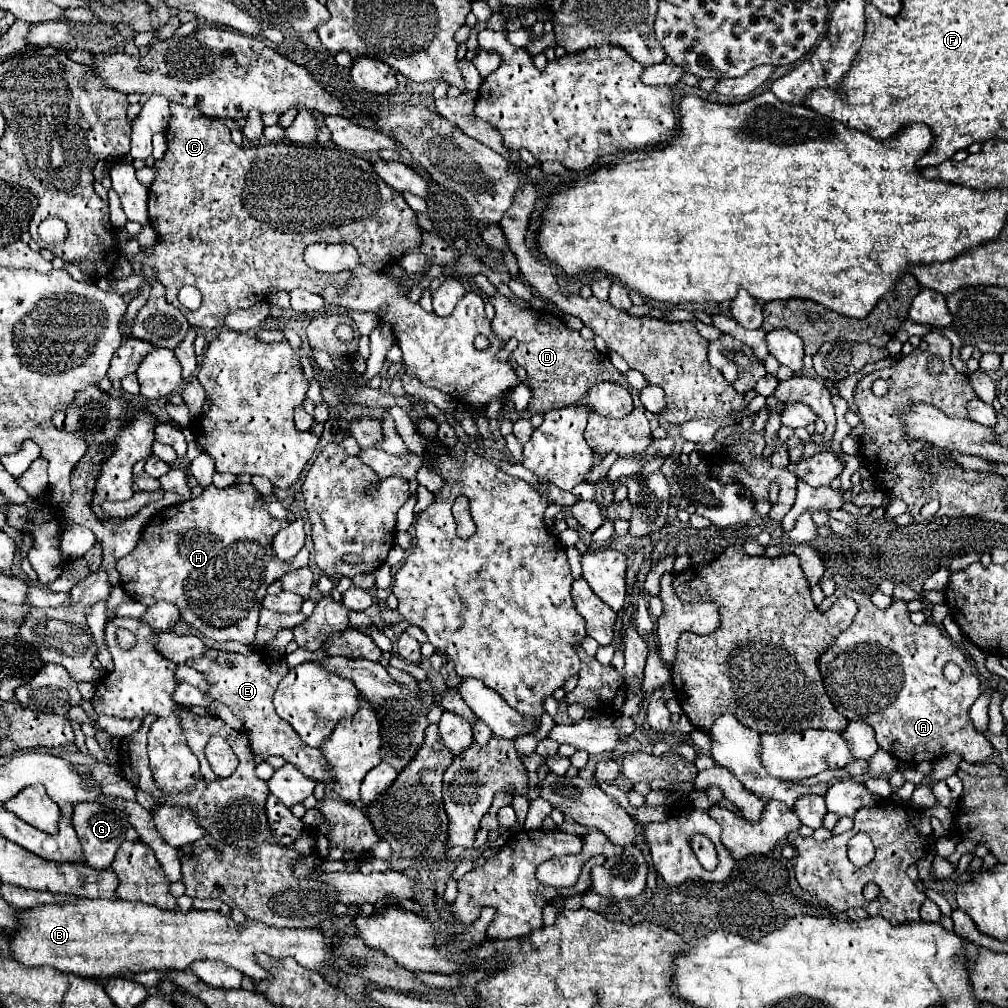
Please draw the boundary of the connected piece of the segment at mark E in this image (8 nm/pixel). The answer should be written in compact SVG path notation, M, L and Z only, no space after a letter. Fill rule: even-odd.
M228 653L228 657L231 660L230 665L220 665L210 657L190 659L188 665L194 667L196 671L200 671L208 681L212 681L212 689L208 691L208 695L212 699L228 705L244 721L244 727L250 731L248 739L250 739L250 749L254 755L258 755L258 753L262 753L266 757L280 755L288 763L296 765L302 773L306 773L306 777L316 779L332 789L334 787L334 773L330 769L330 763L322 755L322 751L302 743L300 737L290 727L290 723L282 721L274 711L272 695L276 693L276 687L282 681L282 677L286 677L286 673L288 673L286 661L284 659L270 661L270 667L268 667L262 661L260 653L252 653L248 657L244 657L241 653Z

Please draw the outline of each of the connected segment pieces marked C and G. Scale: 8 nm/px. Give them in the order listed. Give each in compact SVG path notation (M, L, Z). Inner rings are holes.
M172 103L172 119L170 119L170 125L168 125L168 131L166 131L166 143L168 143L168 151L166 155L154 163L156 167L156 179L154 183L150 185L148 189L148 213L150 213L150 225L154 227L154 231L158 233L158 241L150 247L150 253L146 255L144 251L140 251L138 255L134 255L130 259L132 265L140 265L140 267L150 267L154 269L156 273L156 279L166 287L166 299L176 305L188 319L188 323L192 327L198 327L198 329L218 329L224 325L224 317L230 309L248 309L256 303L262 303L268 299L268 295L272 293L272 289L276 291L286 291L290 293L292 289L296 287L304 287L312 293L318 293L322 295L322 291L328 287L328 285L338 285L338 287L344 287L346 283L350 283L352 279L352 273L350 271L342 271L342 273L336 273L336 275L322 275L322 273L316 273L312 269L306 267L304 263L304 249L312 243L350 243L356 247L358 255L360 255L360 263L364 267L368 267L370 271L374 273L380 273L386 269L388 263L396 263L402 255L414 251L420 247L422 243L422 227L418 225L418 219L416 219L416 211L412 211L408 207L408 203L404 201L402 195L398 195L396 191L392 191L380 177L378 173L374 171L372 163L362 159L362 157L356 157L354 153L346 153L346 151L340 151L340 149L328 149L328 147L322 147L322 145L314 145L314 147L298 147L294 143L272 143L272 145L260 145L260 147L236 147L230 139L230 129L224 125L222 119L210 119L210 117L204 117L198 109L188 109L188 107L182 107L178 103ZM186 285L194 285L202 291L202 305L198 311L188 311L180 301L178 301L178 291Z
M118 801L118 807L108 803L82 803L82 805L74 805L74 815L72 815L72 825L78 833L80 845L82 845L82 853L84 853L84 863L90 865L92 869L108 869L116 857L116 851L120 849L122 841L124 841L124 833L128 829L128 813L122 805L122 801Z

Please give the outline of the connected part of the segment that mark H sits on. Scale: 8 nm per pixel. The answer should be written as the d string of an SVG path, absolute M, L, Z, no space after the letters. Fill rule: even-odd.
M208 485L202 495L194 497L194 499L190 499L190 501L186 501L186 503L170 505L170 507L158 511L158 513L150 519L150 523L148 523L148 525L144 527L144 531L142 531L142 537L140 537L138 545L134 547L134 553L118 559L116 569L118 569L118 573L120 573L120 585L122 585L122 589L124 589L132 599L136 599L136 601L140 601L140 603L144 603L144 605L148 605L148 607L156 605L158 601L168 601L168 603L176 605L178 611L180 611L180 621L184 621L186 625L194 627L196 631L200 631L204 637L208 637L208 639L212 639L212 641L238 641L238 643L250 645L250 643L254 641L254 635L256 635L256 629L258 629L258 615L260 615L260 609L262 609L262 601L264 601L264 597L266 597L266 589L268 589L274 581L278 581L282 575L294 571L294 569L292 569L292 563L280 561L280 559L276 557L274 549L272 549L272 539L274 539L274 535L276 535L284 525L288 525L288 523L282 523L282 521L270 517L270 513L266 511L266 503L264 503L264 501L260 499L260 495L252 489L252 485L232 485L232 487L224 487L224 489L218 489L216 485Z

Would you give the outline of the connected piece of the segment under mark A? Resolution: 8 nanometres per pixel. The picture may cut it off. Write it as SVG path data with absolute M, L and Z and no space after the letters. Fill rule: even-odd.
M836 589L836 591L842 591L842 595L852 597L858 603L858 613L850 629L842 631L828 647L826 655L818 659L826 693L830 695L836 711L846 719L860 717L862 721L872 725L880 749L888 751L892 757L910 765L918 765L922 761L934 761L950 753L958 753L968 763L986 761L993 754L994 748L983 733L972 727L972 721L968 717L968 709L984 693L986 685L978 677L978 671L972 665L970 657L964 655L962 649L956 647L946 635L942 635L942 631L934 623L914 625L910 621L904 601L894 601L888 609L878 609L870 601L868 593L860 593L852 589ZM948 661L956 661L956 665L962 669L962 677L956 683L948 681L942 673Z

